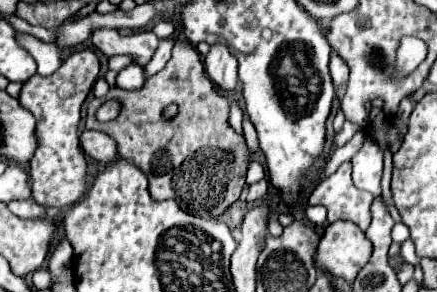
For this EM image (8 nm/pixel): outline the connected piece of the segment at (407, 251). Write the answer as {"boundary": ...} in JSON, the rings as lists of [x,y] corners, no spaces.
{"boundary":[[[407,239],[403,245],[401,245],[401,257],[411,263],[411,265],[417,265],[419,263],[419,257],[415,255],[415,247],[413,247],[413,241]]]}

